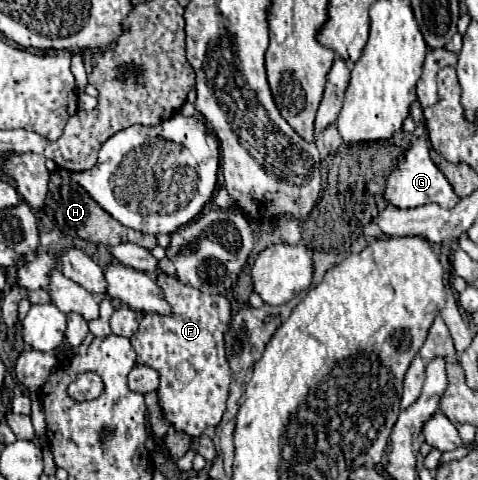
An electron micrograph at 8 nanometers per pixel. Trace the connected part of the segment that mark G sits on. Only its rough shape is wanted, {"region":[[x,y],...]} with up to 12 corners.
{"region":[[416,135],[388,177],[386,203],[400,209],[460,203]]}

